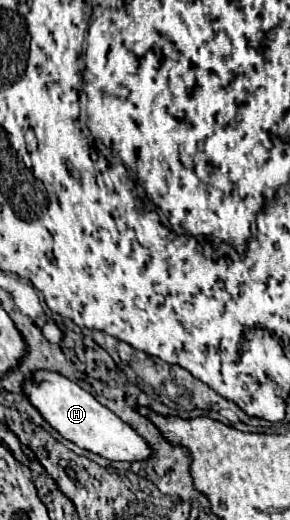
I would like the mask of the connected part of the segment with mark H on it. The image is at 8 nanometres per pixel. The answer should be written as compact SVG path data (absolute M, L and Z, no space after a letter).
M35 371L35 375L27 379L23 391L29 403L45 417L45 421L63 439L73 441L77 447L97 453L109 461L143 461L149 457L151 449L145 439L71 379L53 371Z

